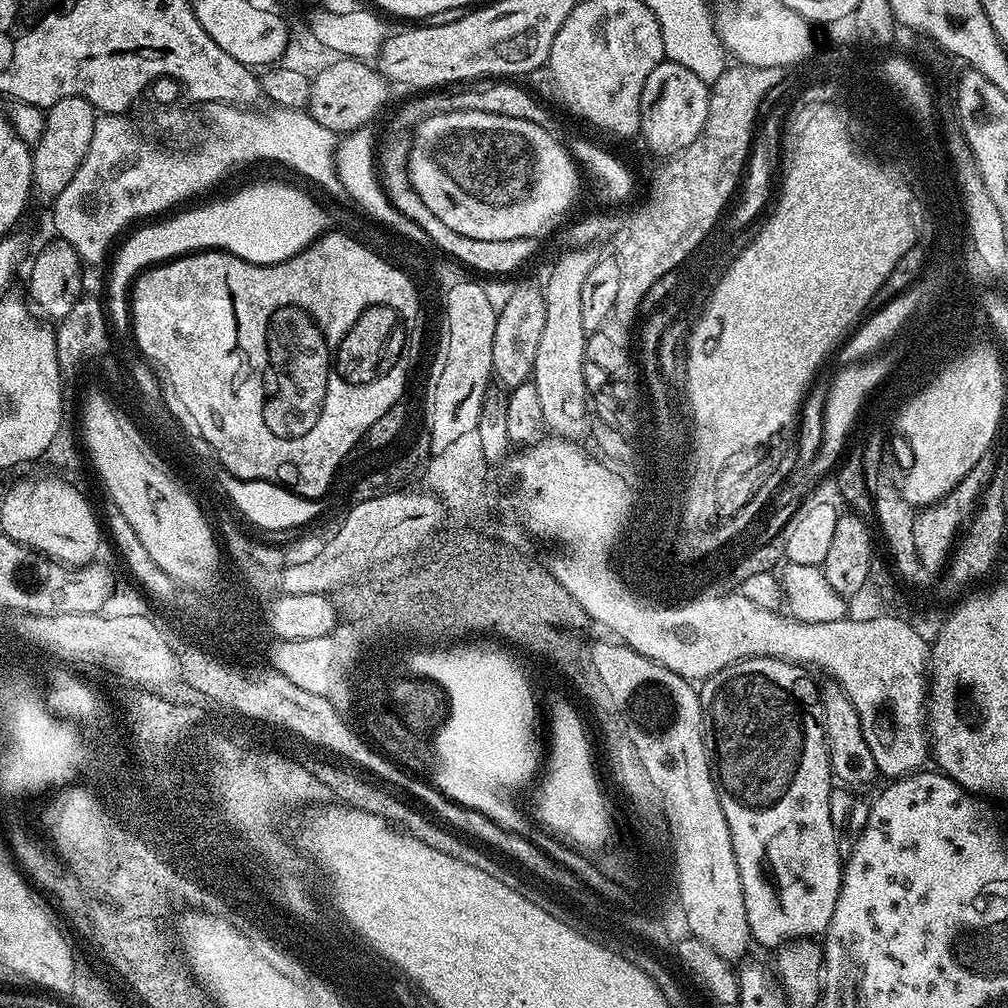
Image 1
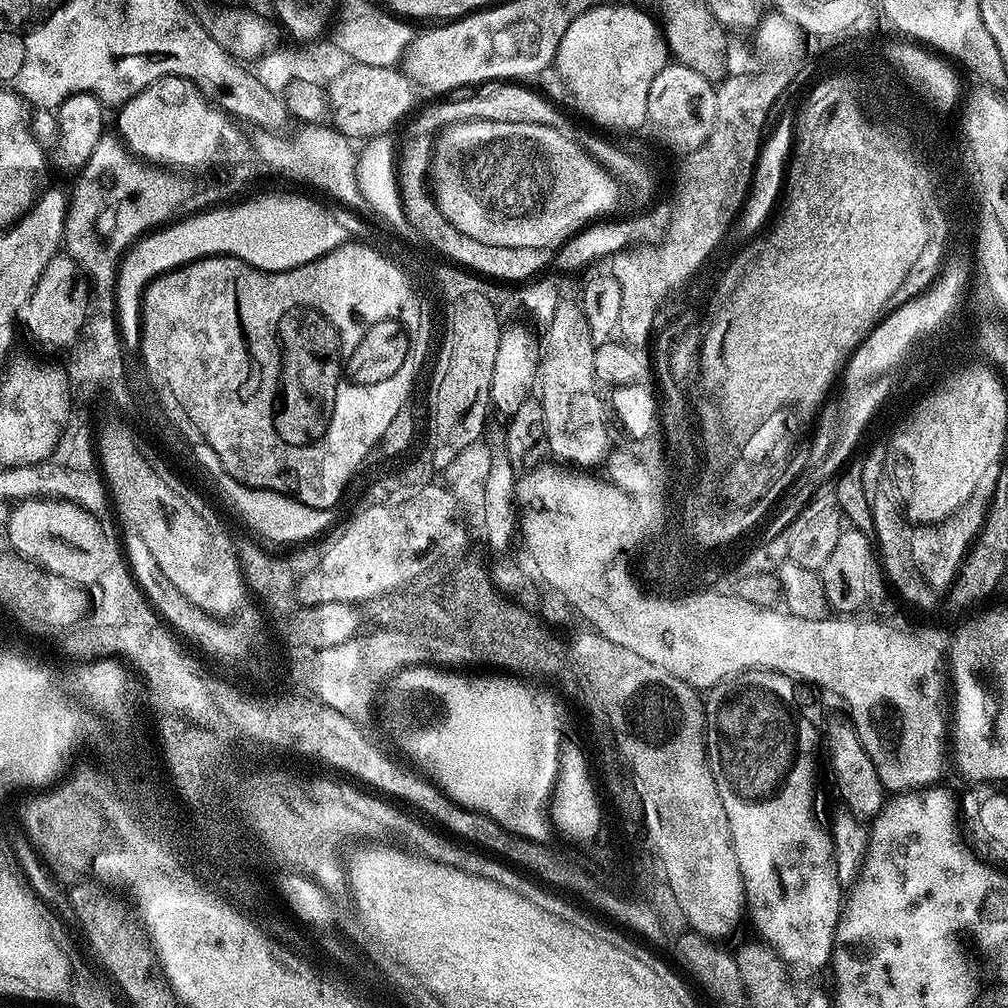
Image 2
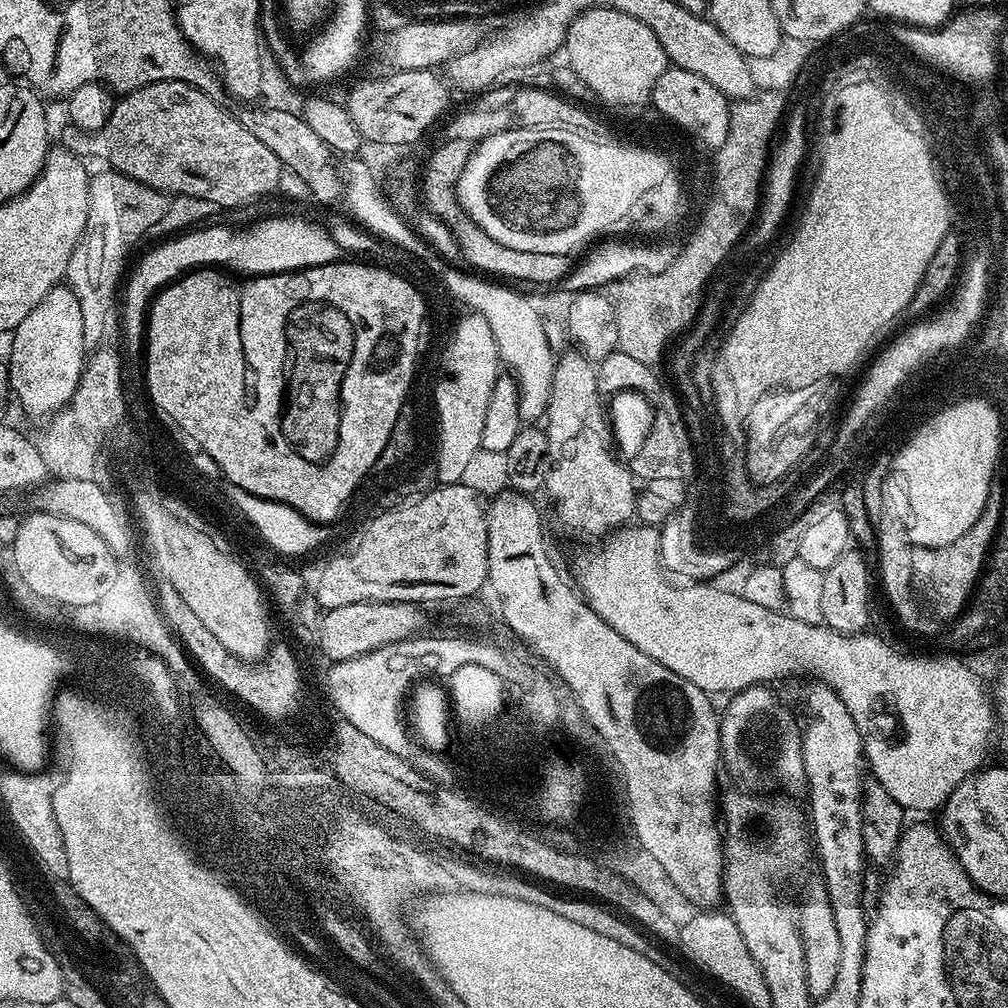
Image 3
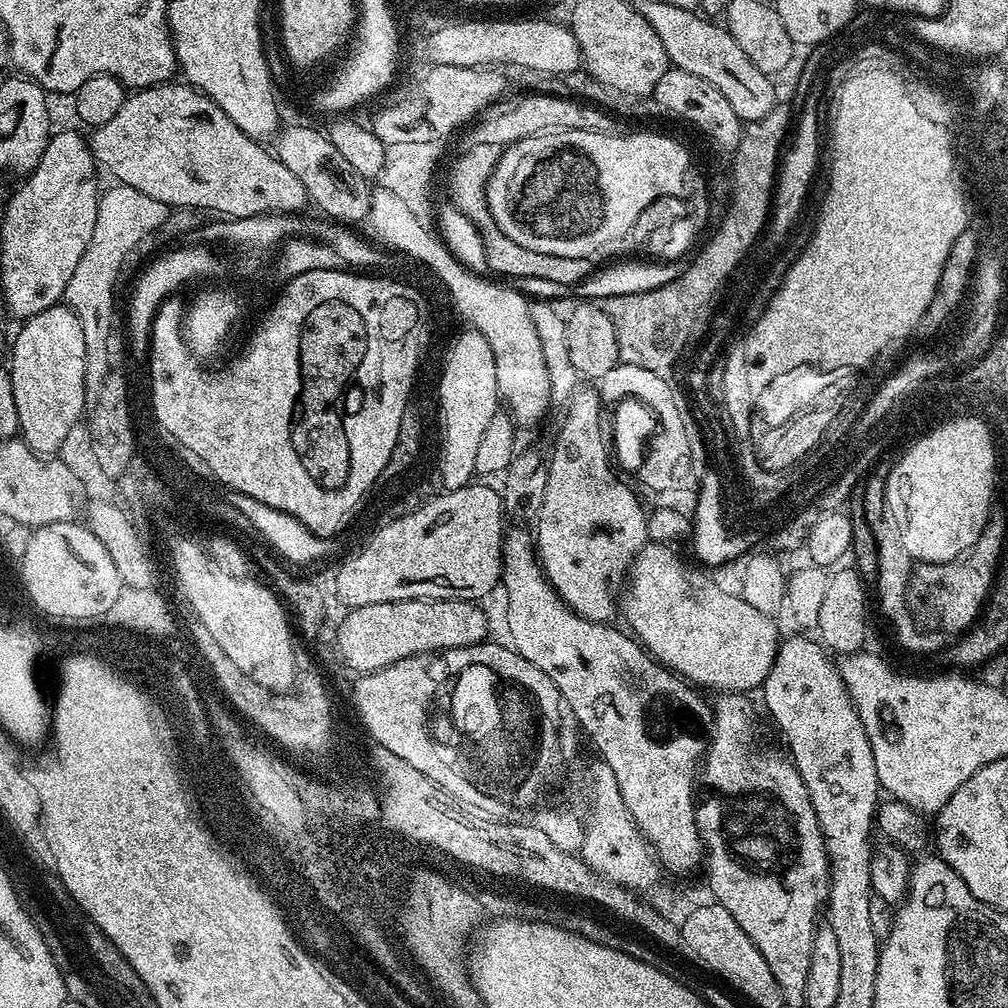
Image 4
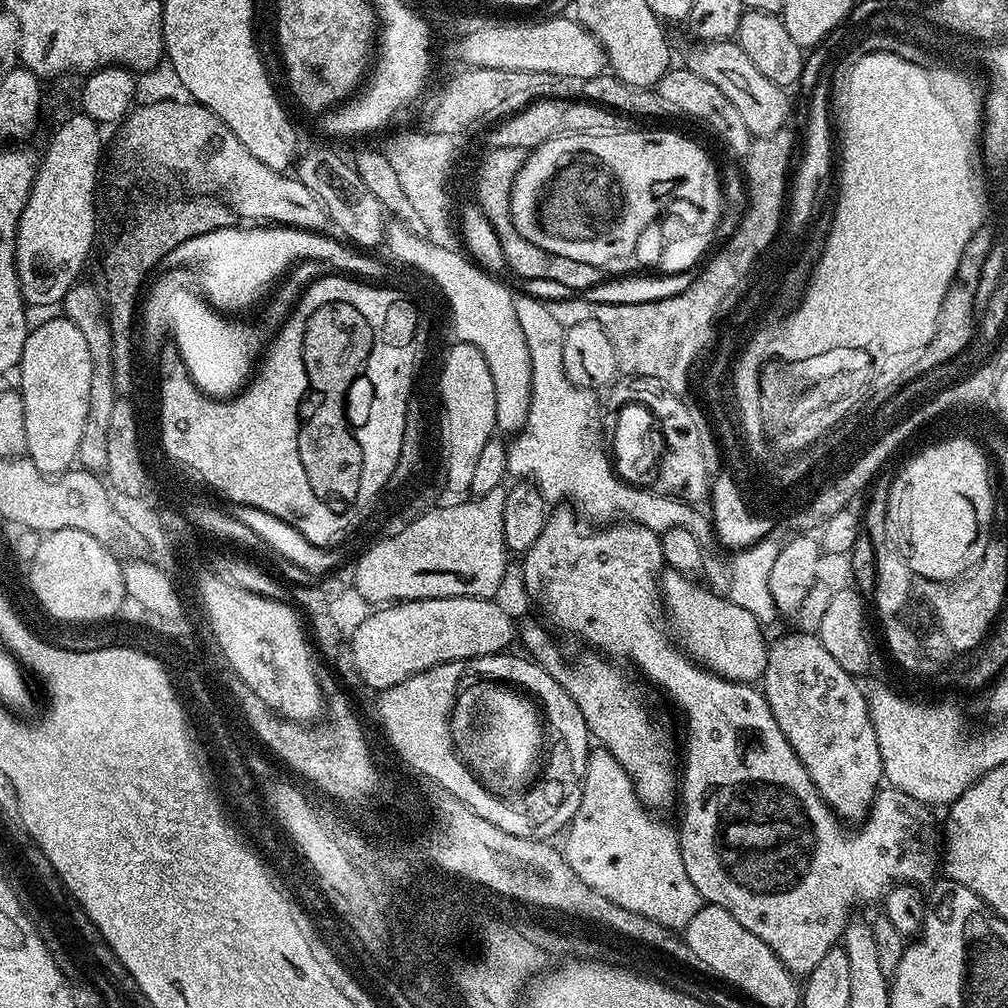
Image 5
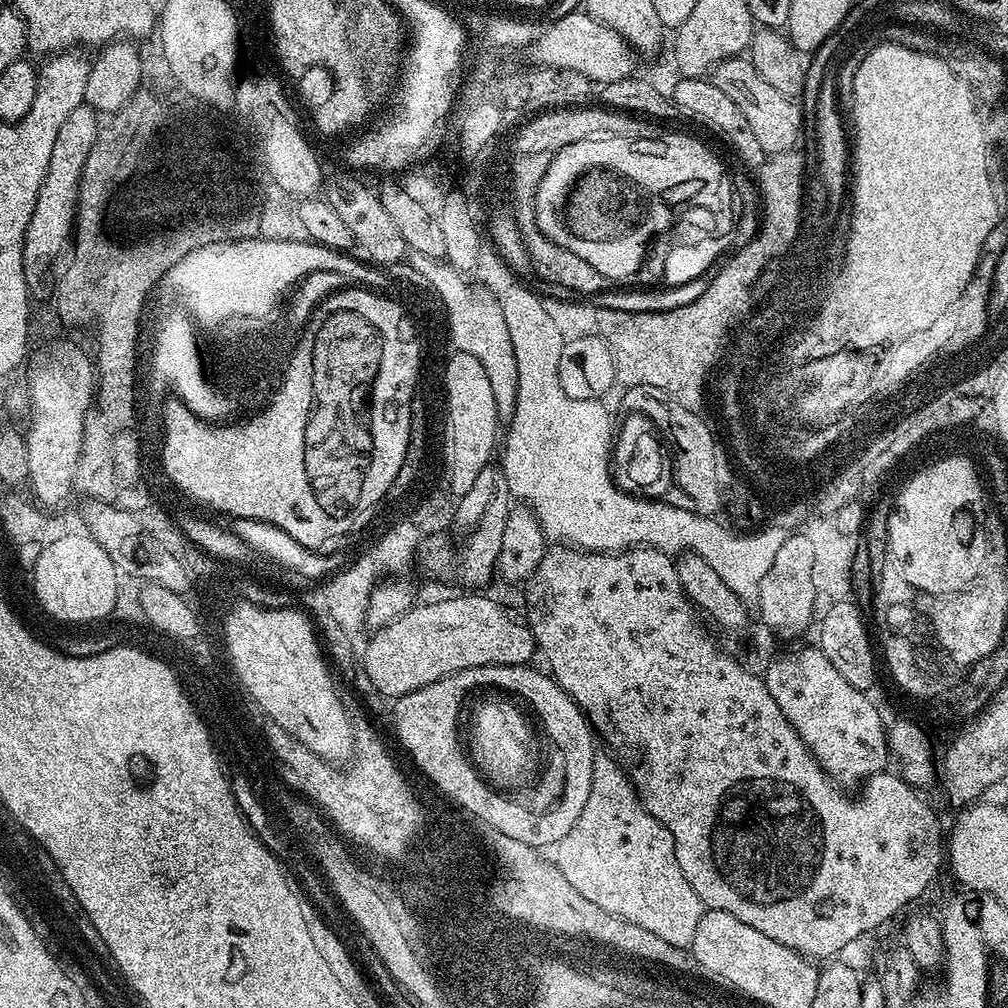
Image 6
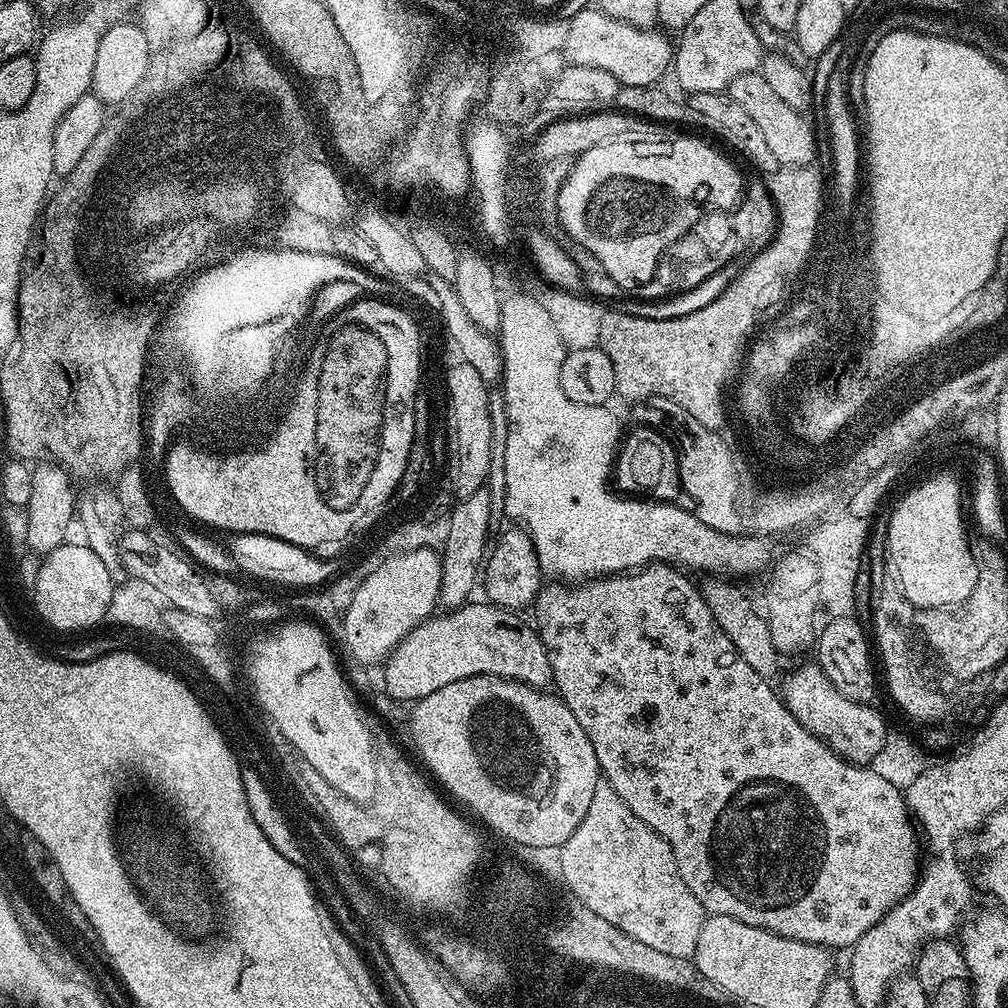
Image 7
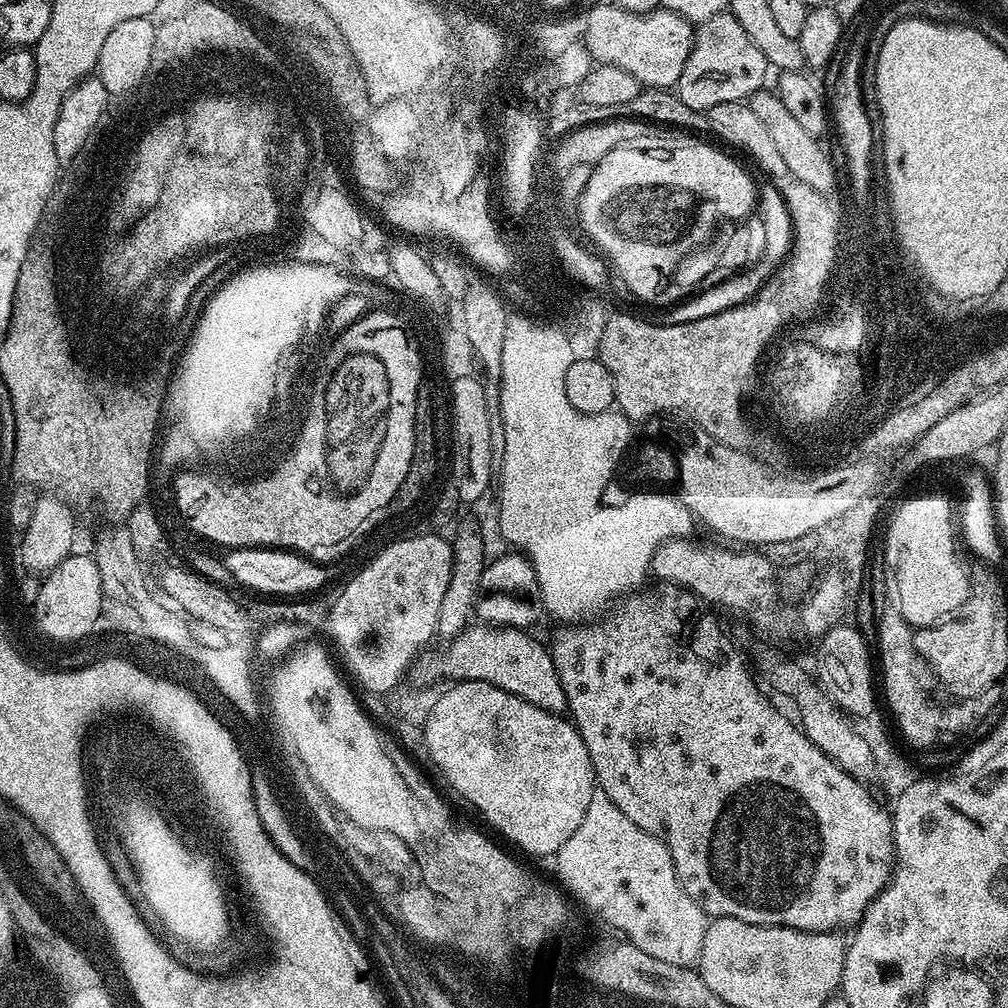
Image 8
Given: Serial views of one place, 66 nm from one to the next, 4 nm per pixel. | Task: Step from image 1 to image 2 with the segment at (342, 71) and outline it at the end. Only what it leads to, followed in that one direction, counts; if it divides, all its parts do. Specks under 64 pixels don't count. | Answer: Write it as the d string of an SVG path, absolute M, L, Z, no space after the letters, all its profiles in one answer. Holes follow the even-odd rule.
M355 63L328 83L326 91L330 118L335 129L356 142L365 142L372 136L389 134L394 130L392 128L399 129L417 107L417 85L396 66L383 68Z

